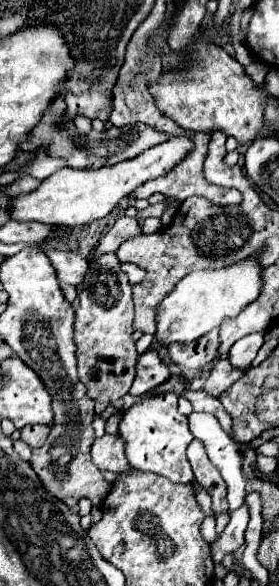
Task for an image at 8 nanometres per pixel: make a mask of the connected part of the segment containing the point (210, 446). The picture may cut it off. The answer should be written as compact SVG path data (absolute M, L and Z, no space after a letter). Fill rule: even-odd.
M190 413L188 421L192 435L206 445L210 461L220 469L224 481L228 483L228 513L236 511L246 499L246 481L240 469L242 455L238 445L228 437L212 413Z

